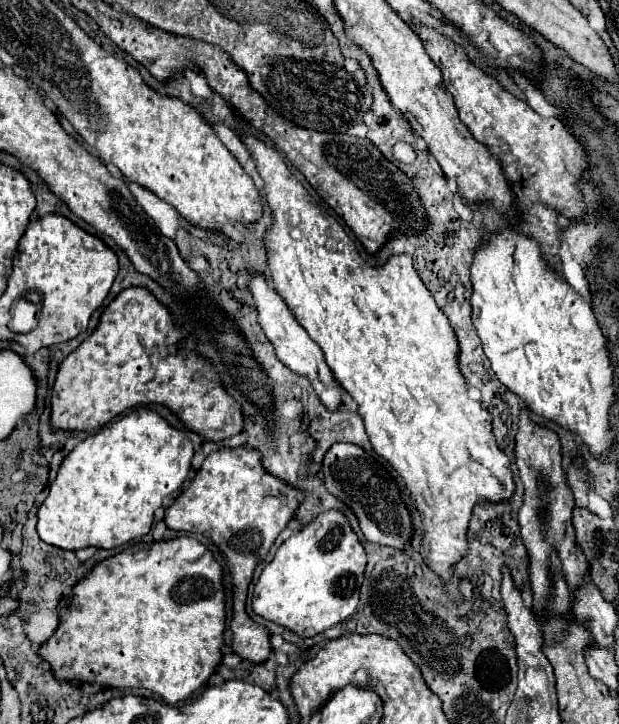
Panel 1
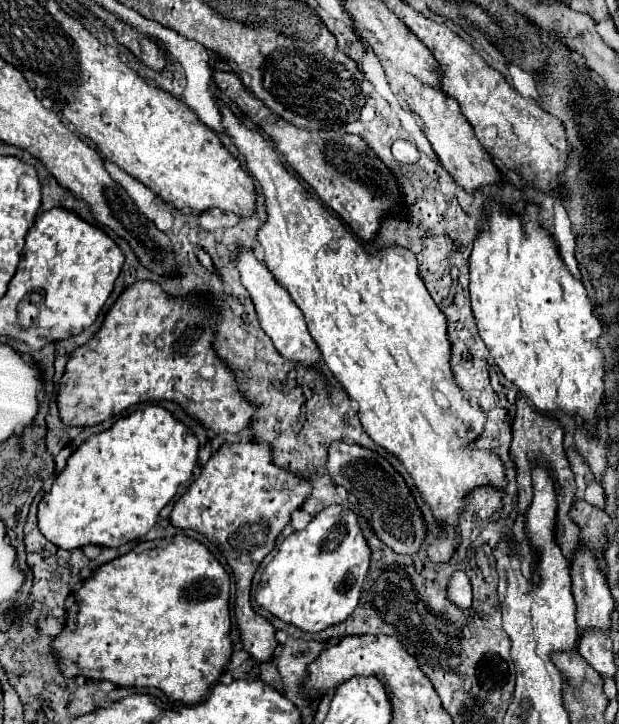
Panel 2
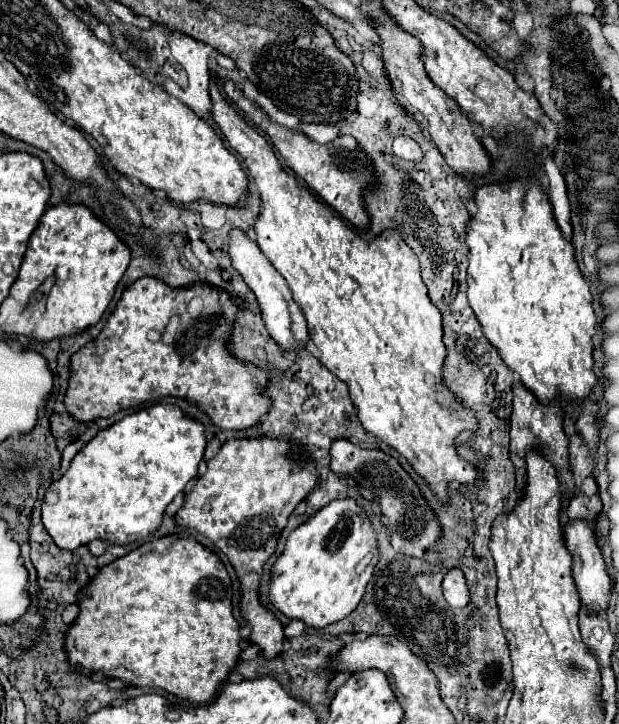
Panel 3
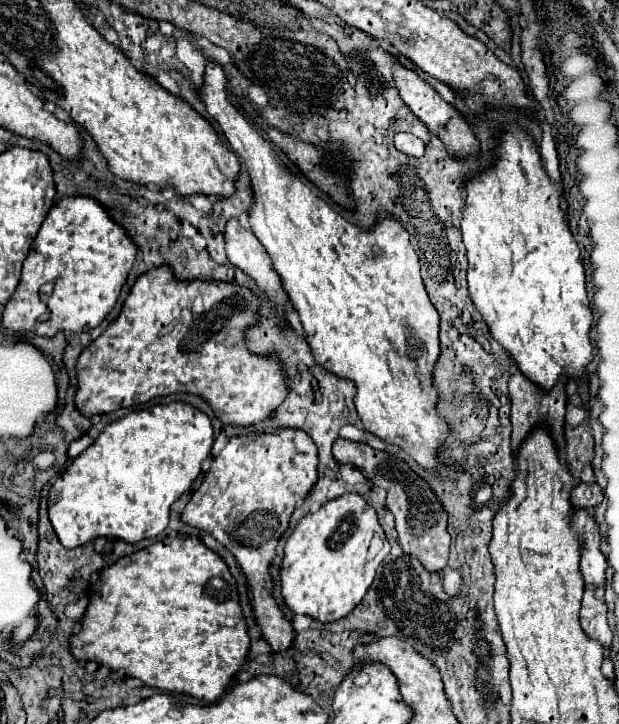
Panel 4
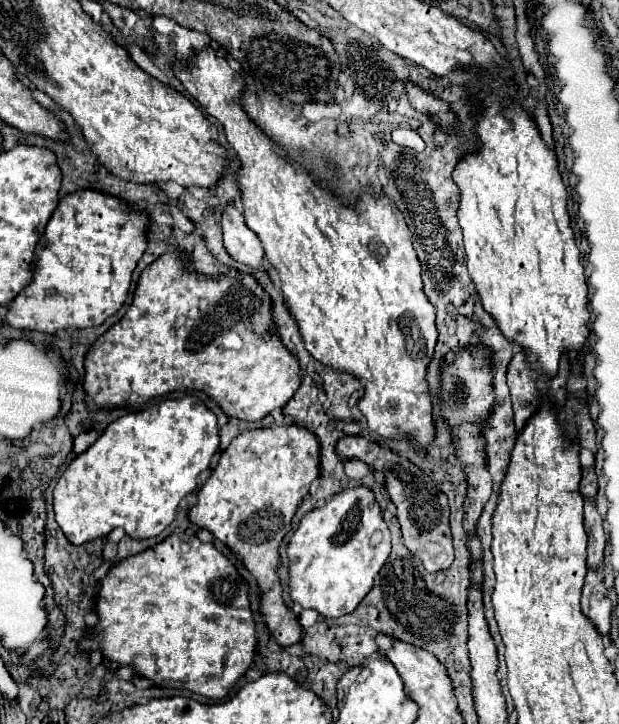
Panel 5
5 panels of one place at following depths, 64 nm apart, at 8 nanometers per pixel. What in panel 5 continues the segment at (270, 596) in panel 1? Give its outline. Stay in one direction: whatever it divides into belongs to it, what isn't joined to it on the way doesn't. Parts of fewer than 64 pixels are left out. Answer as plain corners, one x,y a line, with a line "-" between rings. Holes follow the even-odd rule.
354,486
334,494
322,508
314,508
304,514
298,530
288,544
290,558
290,596
302,608
314,608
322,616
338,618
352,612
362,598
372,590
374,578
390,556
390,530
382,518
380,504
374,498
372,488

